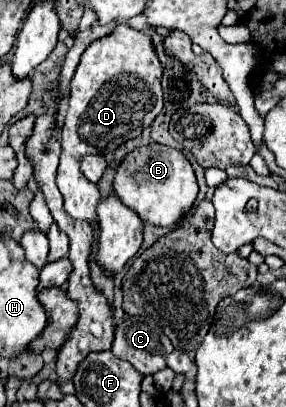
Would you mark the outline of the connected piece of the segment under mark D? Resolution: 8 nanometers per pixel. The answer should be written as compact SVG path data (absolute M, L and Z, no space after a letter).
M128 27L116 29L94 41L80 57L70 85L70 107L60 129L60 165L58 187L64 195L64 209L72 219L96 223L96 205L102 199L94 183L80 171L80 159L88 153L110 153L118 145L136 139L162 111L162 65L154 51L150 35Z

